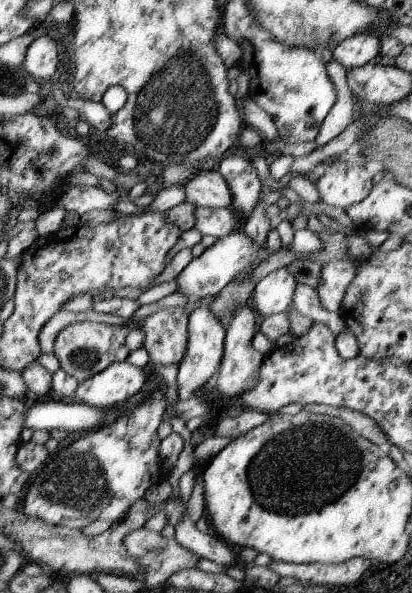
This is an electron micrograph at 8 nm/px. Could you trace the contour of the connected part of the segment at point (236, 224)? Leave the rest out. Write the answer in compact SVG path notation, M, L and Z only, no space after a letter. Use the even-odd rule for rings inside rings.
M195 208L195 230L201 232L201 236L213 236L215 240L229 236L235 230L241 230L241 222L237 218L237 212L233 212L231 208Z

